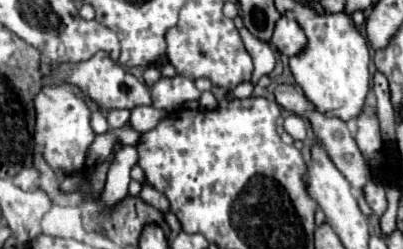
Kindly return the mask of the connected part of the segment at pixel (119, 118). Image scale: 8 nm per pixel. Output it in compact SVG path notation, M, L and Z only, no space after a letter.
M119 109L109 111L109 117L107 117L111 127L123 127L127 123L127 119L129 119L129 111L127 109L123 109L123 111L119 111Z

